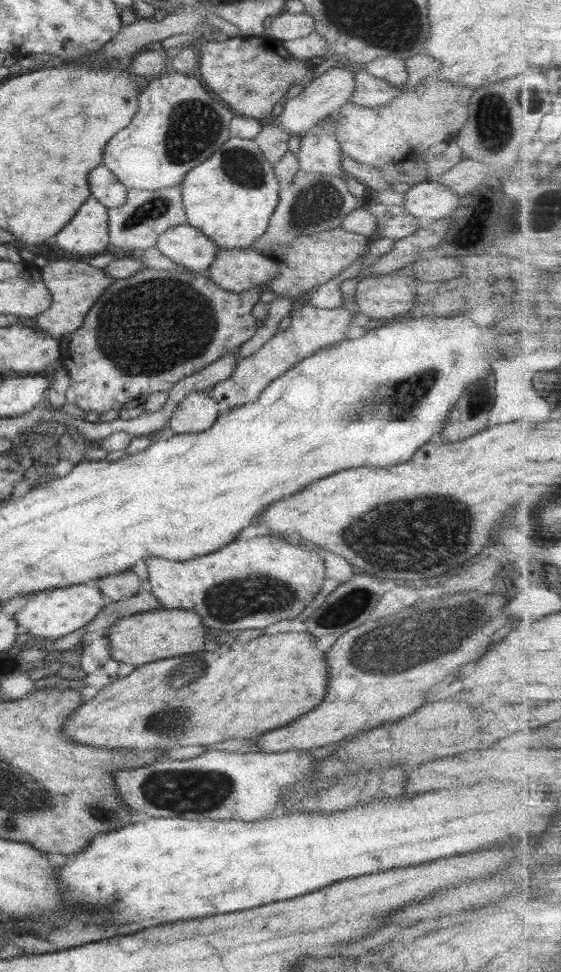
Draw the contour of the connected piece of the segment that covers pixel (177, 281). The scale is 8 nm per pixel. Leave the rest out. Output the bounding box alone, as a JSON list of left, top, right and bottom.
[60,269,263,414]

